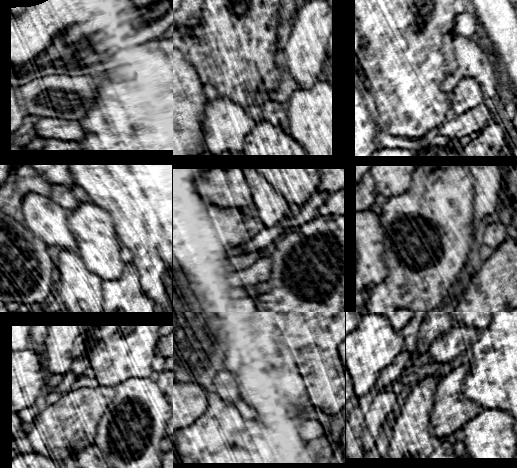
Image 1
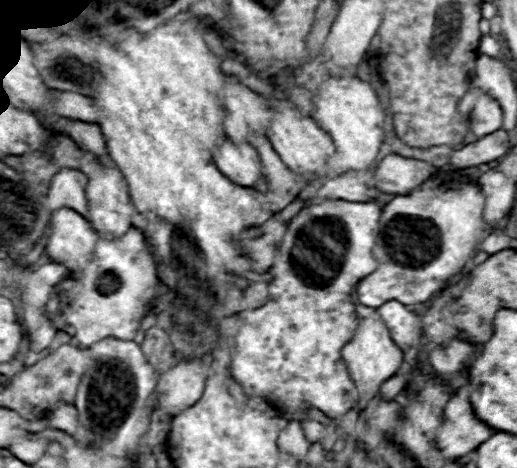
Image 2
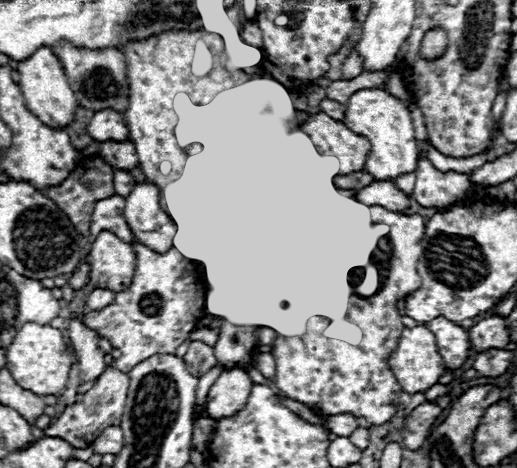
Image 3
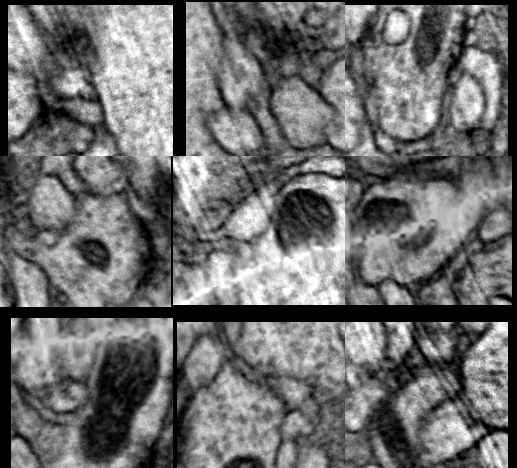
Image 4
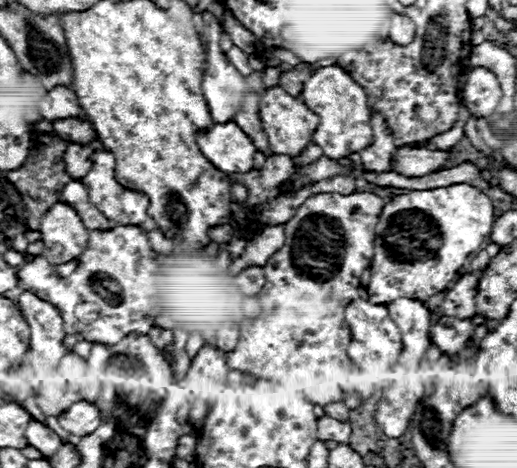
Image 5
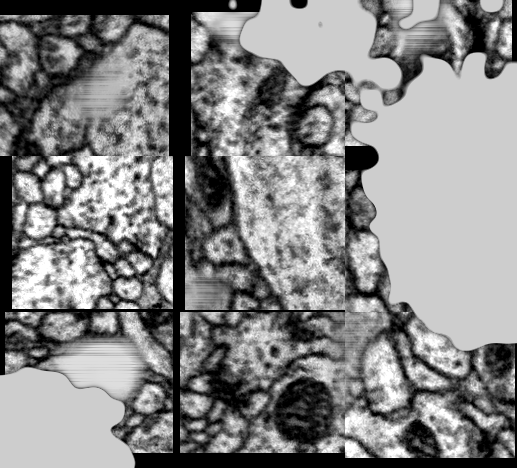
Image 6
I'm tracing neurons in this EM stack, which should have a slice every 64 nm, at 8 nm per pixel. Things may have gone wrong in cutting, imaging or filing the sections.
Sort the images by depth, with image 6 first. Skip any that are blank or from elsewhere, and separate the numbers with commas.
6, 5, 4, 3, 2, 1

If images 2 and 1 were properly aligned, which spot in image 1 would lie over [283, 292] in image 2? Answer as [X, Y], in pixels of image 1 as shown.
[274, 306]

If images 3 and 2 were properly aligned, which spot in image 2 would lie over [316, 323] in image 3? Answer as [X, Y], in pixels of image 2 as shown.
[271, 315]

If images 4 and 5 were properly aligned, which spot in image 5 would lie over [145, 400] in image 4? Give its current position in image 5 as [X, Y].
[160, 417]

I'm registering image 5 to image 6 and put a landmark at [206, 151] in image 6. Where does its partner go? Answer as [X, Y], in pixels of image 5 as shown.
[381, 125]

